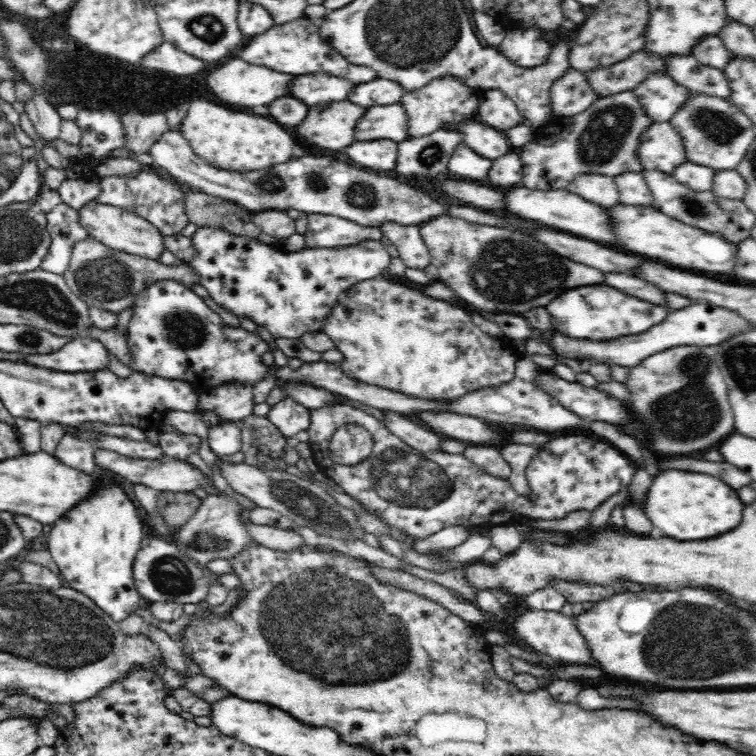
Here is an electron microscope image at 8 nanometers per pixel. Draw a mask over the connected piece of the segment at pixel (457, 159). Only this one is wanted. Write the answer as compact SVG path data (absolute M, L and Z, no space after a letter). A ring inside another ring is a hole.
M462 143L450 156L447 174L456 178L482 180L486 178L490 168L492 168L492 160L480 156L471 147Z

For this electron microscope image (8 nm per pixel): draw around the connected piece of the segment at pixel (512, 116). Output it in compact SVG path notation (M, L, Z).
M495 89L486 90L485 96L480 100L475 118L481 123L503 132L512 127L528 125L516 103L500 90Z

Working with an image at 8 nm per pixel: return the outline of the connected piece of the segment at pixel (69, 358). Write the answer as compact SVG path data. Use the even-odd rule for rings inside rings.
M88 336L72 338L60 350L50 354L27 354L24 362L69 373L109 369L109 350Z

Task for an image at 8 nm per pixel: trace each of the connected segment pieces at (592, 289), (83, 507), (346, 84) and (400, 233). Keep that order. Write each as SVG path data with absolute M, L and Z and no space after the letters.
M606 284L598 286L578 286L562 294L546 305L552 318L551 325L555 331L577 338L592 341L611 341L628 335L637 335L656 326L668 316L669 309L634 296L626 296L616 288Z
M100 467L97 470L100 470L98 472L100 476L93 474L98 478L96 492L90 494L80 504L76 504L72 510L68 510L68 514L56 520L54 526L51 525L47 536L48 548L54 562L60 568L60 578L64 586L85 594L104 612L107 612L114 621L120 623L140 608L141 596L135 589L132 564L136 560L136 553L142 544L144 532L142 532L142 523L136 506L128 498L128 494L122 490L114 475Z
M310 74L298 76L292 84L292 96L300 98L308 106L322 102L340 102L348 98L354 84L345 78L336 78L330 74Z
M384 222L378 229L394 243L399 257L407 267L423 269L430 264L430 251L420 235L419 225L404 226L398 222Z

